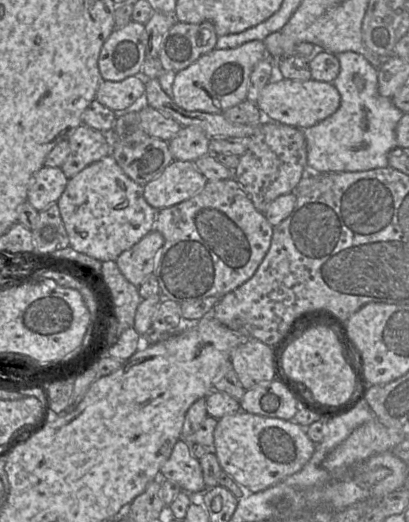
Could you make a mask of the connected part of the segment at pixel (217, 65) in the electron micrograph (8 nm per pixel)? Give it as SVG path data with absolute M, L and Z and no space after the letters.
M251 40L234 48L214 48L176 72L172 85L172 99L187 111L223 113L246 99L250 74L254 66L265 57L266 47L263 41L259 40Z

